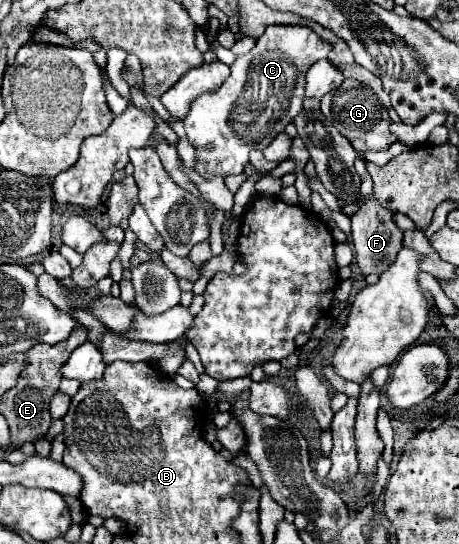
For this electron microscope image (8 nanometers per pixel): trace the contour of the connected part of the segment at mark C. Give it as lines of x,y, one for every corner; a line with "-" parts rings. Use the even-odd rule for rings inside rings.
274,25
264,31
264,35
256,41
254,49
246,55
236,57
236,61
230,65
230,77
222,83
218,93
202,95
194,105
190,107
188,115
184,117
186,137
194,145
198,153
196,171
202,177
214,177
214,175
240,175
248,155
252,149
264,149
278,133
284,131
288,123
294,121
298,113
302,113
302,101
304,101
305,82
302,82
308,68
312,63
327,58
330,45
326,41
318,39
318,35
312,29
300,27
300,25

